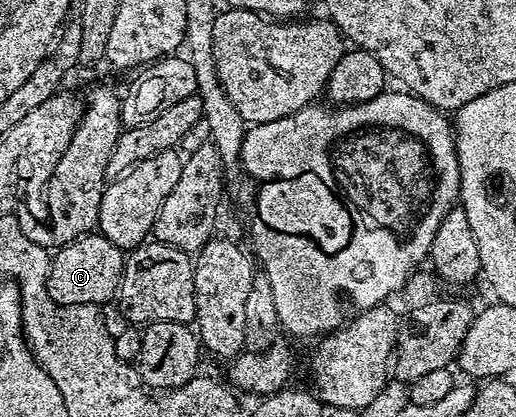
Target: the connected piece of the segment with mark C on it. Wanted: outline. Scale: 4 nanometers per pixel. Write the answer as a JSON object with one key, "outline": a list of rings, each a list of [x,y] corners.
{"outline":[[[93,233],[67,243],[55,252],[48,269],[48,292],[58,305],[105,305],[117,298],[120,278],[124,275],[125,252],[105,235]]]}

